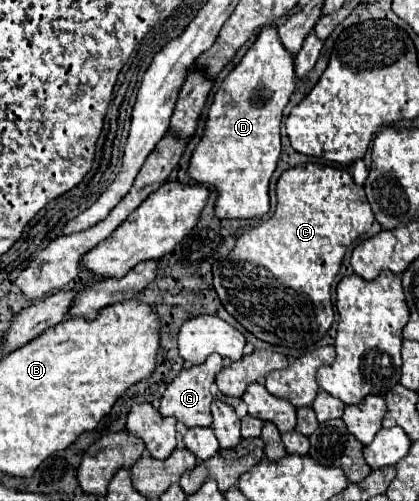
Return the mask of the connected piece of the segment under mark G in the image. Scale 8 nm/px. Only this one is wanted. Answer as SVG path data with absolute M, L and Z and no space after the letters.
M210 355L202 365L192 365L190 369L182 369L180 375L168 385L160 399L160 415L162 417L176 417L186 427L210 427L212 415L210 415L210 403L212 393L210 387L216 379L216 373L220 373L224 367L224 359L220 355Z

